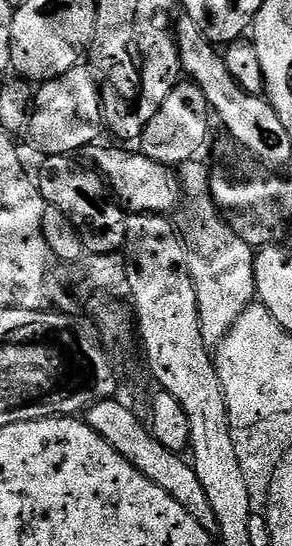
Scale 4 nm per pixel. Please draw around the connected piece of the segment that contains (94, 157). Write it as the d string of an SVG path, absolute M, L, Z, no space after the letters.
M94 143L83 149L83 159L103 176L104 183L108 185L113 197L129 213L168 214L181 203L180 178L175 171L170 170L169 165L158 164L139 150L127 152L124 148L100 147L99 143Z

